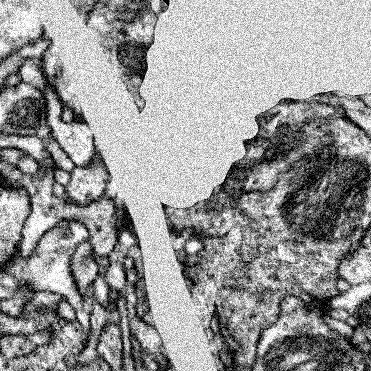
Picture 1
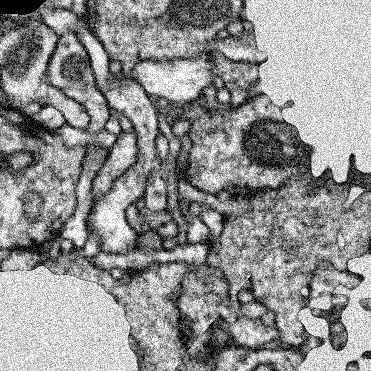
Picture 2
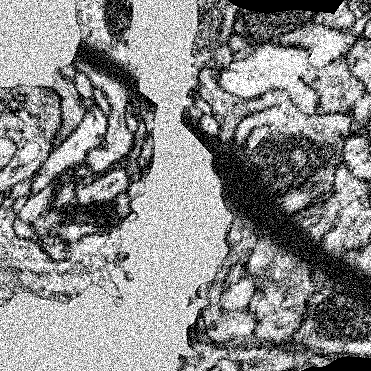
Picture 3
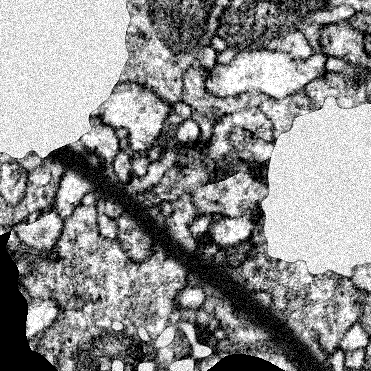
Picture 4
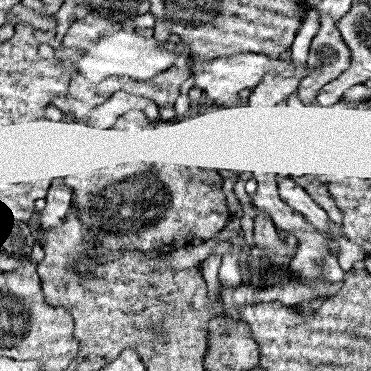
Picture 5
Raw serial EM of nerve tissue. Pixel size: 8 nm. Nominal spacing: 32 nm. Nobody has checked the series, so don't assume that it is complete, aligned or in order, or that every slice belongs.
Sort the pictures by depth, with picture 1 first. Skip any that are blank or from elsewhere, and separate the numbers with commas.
1, 2, 5, 3, 4

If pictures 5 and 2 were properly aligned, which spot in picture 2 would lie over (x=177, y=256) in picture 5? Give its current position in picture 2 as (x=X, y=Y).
(x=244, y=202)

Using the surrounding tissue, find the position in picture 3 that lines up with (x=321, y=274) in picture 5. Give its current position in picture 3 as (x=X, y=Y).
(x=40, y=213)

